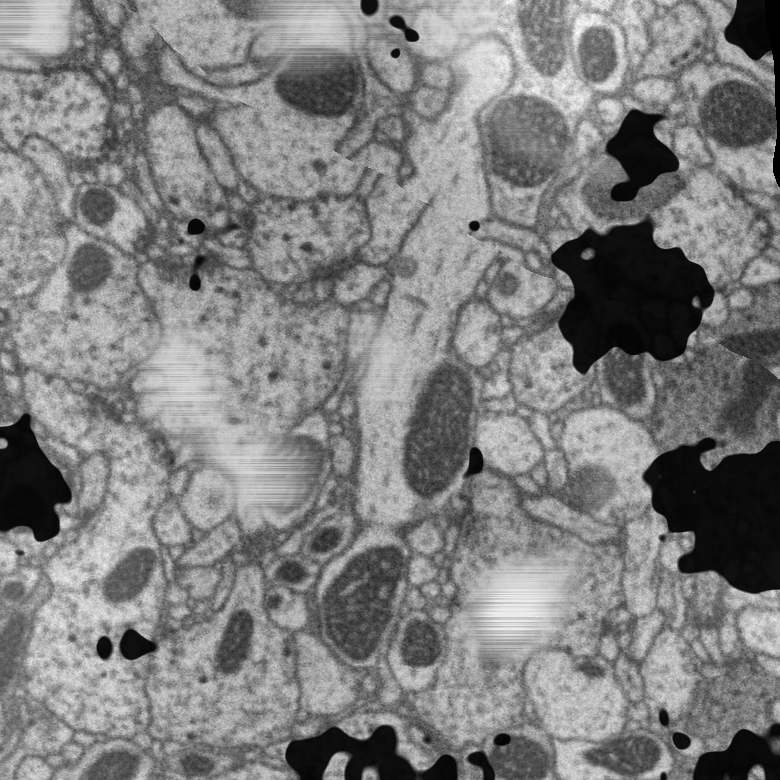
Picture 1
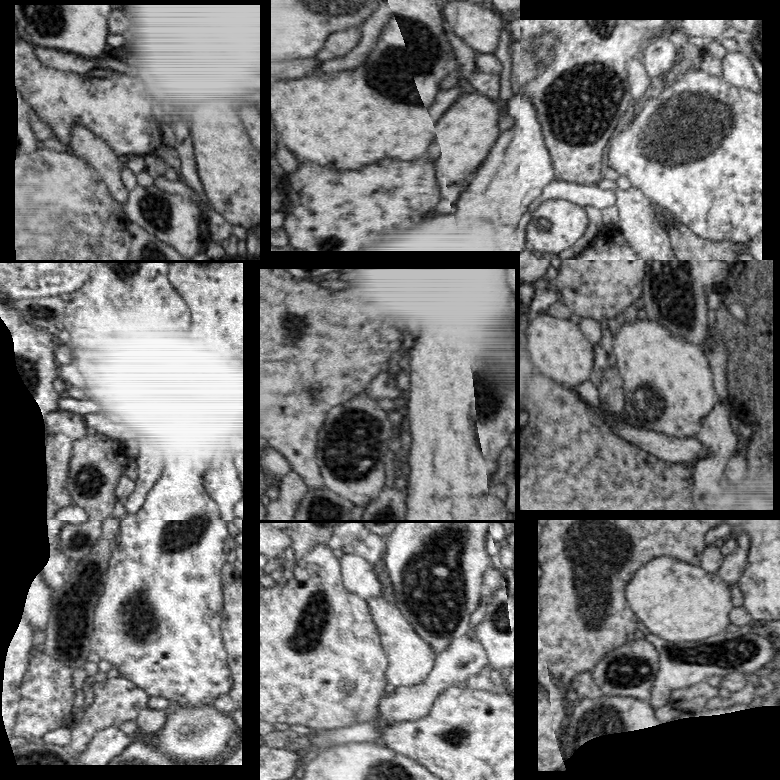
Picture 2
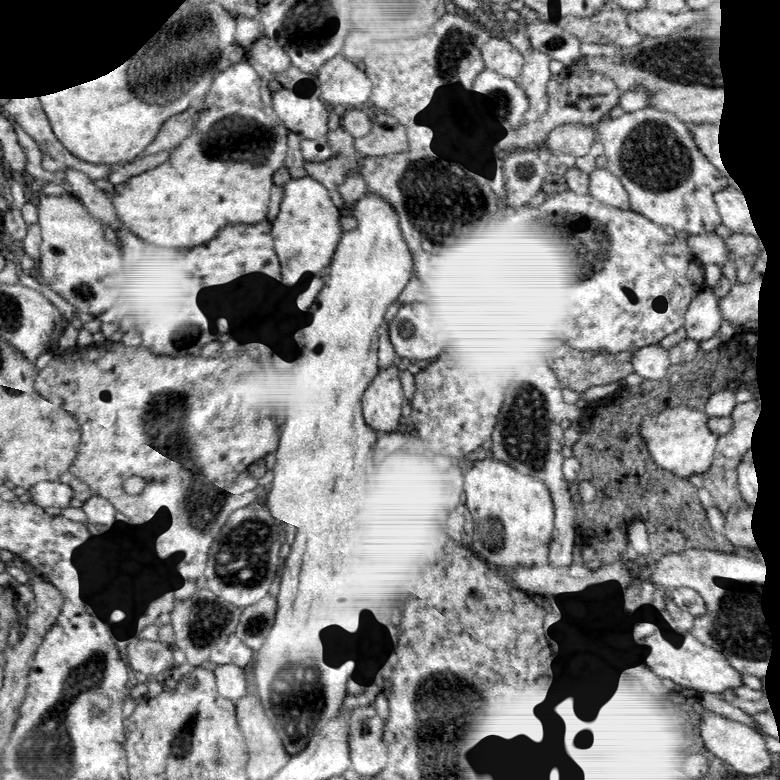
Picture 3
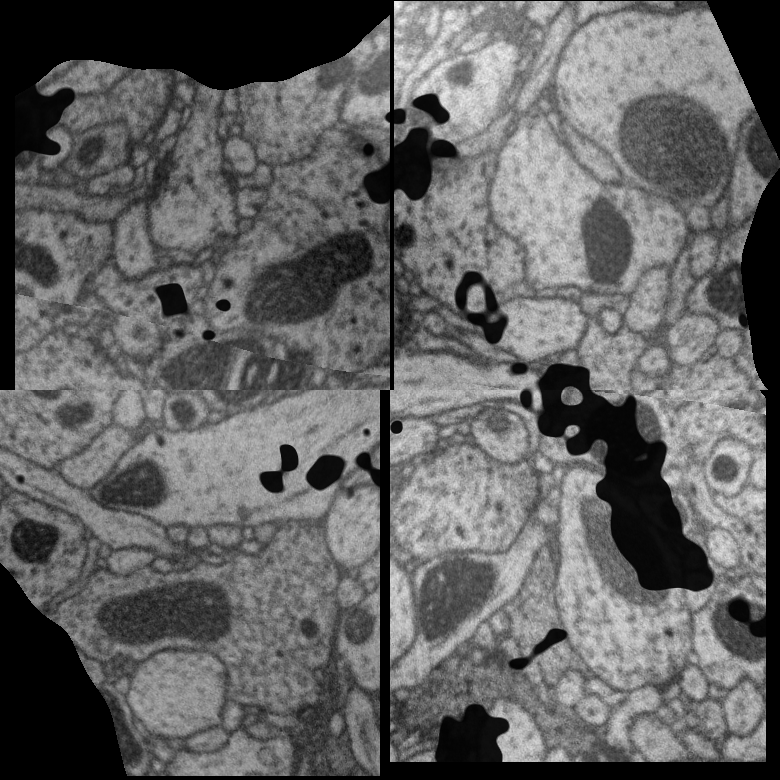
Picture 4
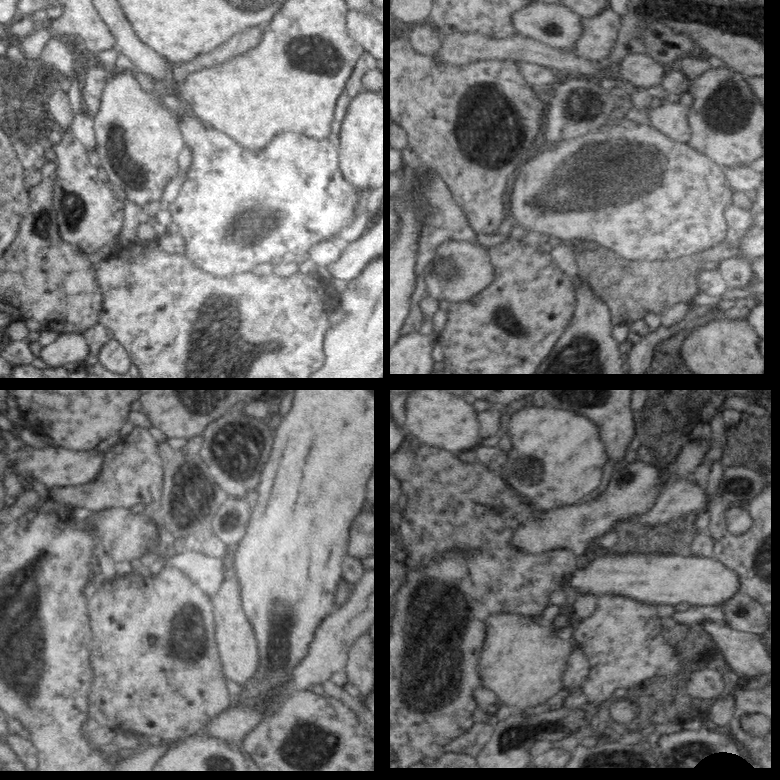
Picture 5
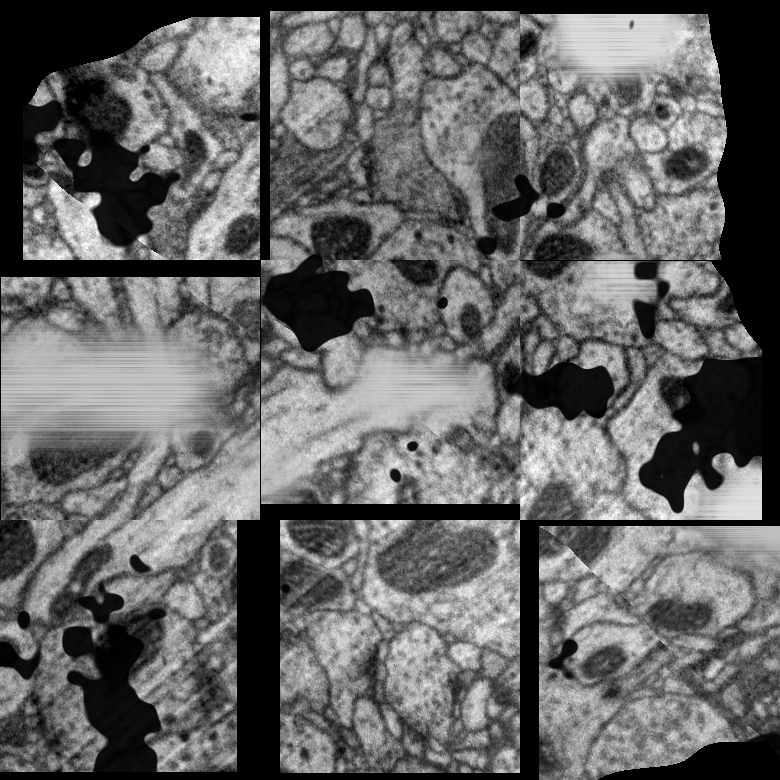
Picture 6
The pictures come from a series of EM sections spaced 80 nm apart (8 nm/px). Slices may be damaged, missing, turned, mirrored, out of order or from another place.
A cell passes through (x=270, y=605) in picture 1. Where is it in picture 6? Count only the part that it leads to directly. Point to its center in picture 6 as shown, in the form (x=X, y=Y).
(x=181, y=597)

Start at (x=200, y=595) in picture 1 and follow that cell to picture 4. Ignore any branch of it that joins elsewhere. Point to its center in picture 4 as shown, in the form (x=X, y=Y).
(x=134, y=325)

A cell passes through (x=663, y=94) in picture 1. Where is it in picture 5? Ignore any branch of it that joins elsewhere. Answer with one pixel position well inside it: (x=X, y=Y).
(x=640, y=70)

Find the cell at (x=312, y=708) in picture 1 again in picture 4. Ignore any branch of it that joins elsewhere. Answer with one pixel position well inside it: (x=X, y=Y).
(x=85, y=470)

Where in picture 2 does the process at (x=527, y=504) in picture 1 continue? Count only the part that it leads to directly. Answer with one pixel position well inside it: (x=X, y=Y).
(x=679, y=451)

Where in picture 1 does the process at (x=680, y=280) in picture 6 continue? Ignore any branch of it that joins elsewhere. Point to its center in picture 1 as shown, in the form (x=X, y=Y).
(x=432, y=37)

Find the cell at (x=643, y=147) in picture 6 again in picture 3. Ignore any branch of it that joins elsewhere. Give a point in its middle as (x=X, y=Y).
(x=501, y=55)

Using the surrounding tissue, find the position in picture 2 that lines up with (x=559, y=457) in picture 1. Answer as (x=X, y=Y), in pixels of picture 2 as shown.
(x=620, y=371)

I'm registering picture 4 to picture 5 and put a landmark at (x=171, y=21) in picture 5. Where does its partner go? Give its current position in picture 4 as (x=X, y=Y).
(x=584, y=69)

